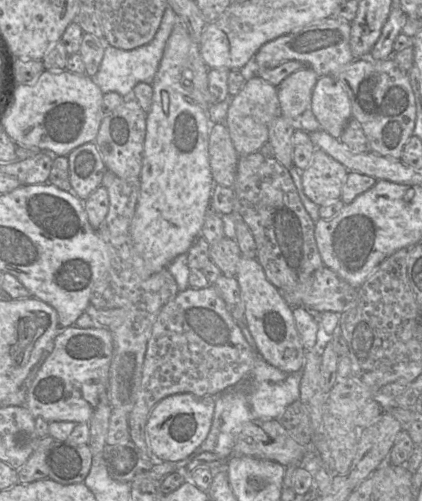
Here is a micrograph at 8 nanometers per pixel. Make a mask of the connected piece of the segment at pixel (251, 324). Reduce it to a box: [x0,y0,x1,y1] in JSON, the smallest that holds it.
[236,258,305,372]

